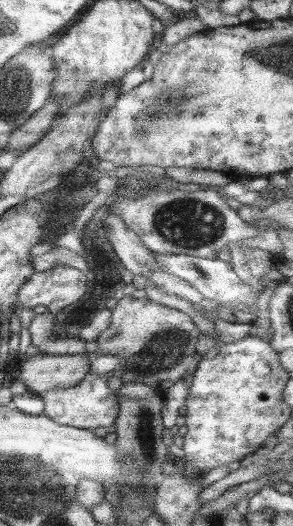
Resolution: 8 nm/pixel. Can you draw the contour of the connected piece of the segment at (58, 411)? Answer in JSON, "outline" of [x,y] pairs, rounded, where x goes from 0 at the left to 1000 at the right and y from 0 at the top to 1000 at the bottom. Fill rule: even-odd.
{"outline":[[[304,709],[256,734],[195,738],[140,749],[143,787],[201,810],[246,810],[283,817],[331,814],[331,810],[372,812],[399,791],[403,764],[396,743],[365,736],[365,715]]]}

